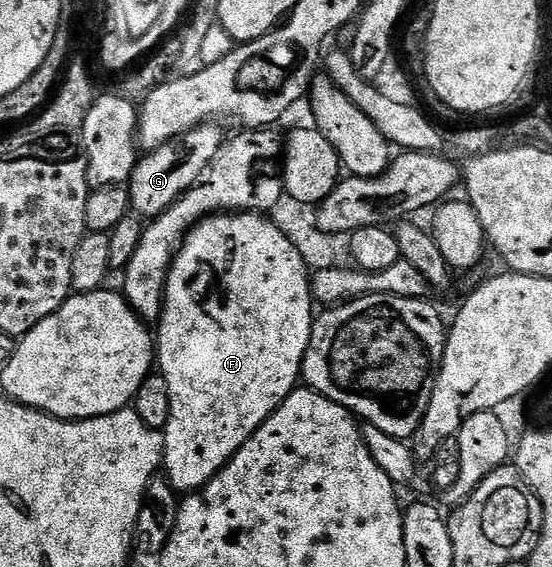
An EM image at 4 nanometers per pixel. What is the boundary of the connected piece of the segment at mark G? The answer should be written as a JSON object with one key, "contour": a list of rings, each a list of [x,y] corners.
{"contour":[[[221,127],[194,128],[185,136],[171,140],[165,147],[143,155],[134,167],[134,174],[128,185],[131,209],[143,218],[157,218],[190,192],[207,175],[208,169],[224,149],[222,132],[218,128]]]}

